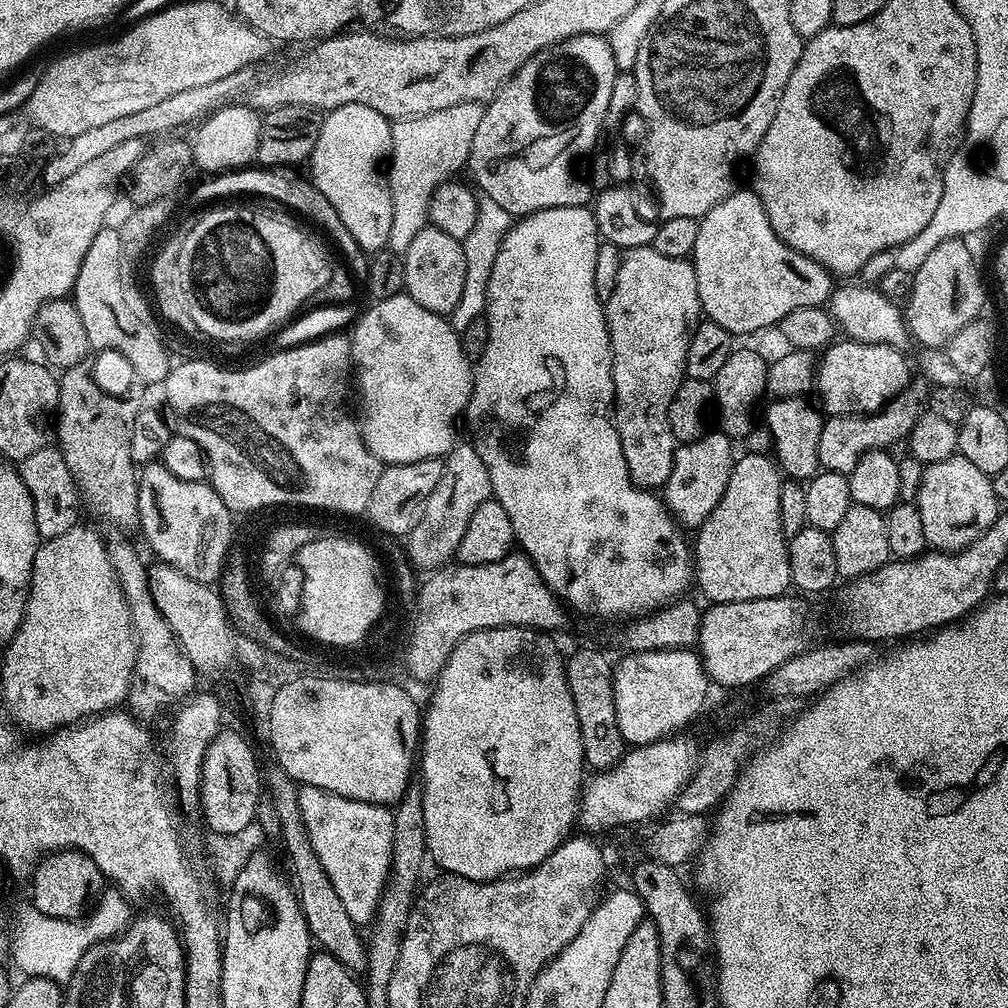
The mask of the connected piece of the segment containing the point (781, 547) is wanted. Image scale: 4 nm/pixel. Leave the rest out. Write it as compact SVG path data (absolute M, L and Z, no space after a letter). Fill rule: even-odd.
M752 452L749 456L741 455L737 459L730 474L730 482L726 482L726 494L722 494L718 506L714 506L695 536L694 580L698 588L700 584L704 591L705 601L713 604L750 602L754 598L783 596L792 588L789 537L782 530L782 472L771 455Z

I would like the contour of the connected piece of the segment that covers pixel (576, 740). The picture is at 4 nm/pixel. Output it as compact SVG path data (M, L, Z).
M483 628L477 632L470 633L466 638L462 638L454 646L454 650L450 654L450 658L446 662L446 666L440 671L440 675L434 681L436 689L432 692L432 701L428 704L428 712L422 716L422 739L418 745L418 776L422 781L424 789L424 813L426 814L426 842L428 843L428 856L434 863L440 867L441 873L450 876L461 876L462 878L470 878L471 880L499 880L501 876L511 876L526 872L530 868L537 868L547 856L554 854L554 850L558 845L564 843L569 836L573 835L574 825L578 820L578 805L580 803L580 794L582 785L585 783L586 765L584 762L584 751L582 750L582 738L578 730L578 714L574 714L574 698L570 698L570 686L566 678L566 660L556 649L556 644L552 641L551 635L545 634L543 631L534 628Z

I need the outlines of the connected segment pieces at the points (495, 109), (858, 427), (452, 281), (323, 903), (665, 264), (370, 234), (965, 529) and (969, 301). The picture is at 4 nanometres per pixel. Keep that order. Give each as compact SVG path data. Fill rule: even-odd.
M603 35L568 37L530 57L496 97L487 101L482 123L474 133L474 142L470 142L466 165L476 179L475 187L512 218L551 208L585 207L593 199L594 189L587 179L579 180L572 167L579 156L587 157L593 151L596 139L602 136L606 106L610 106L610 90L617 71L614 54Z
M916 382L908 387L890 403L885 404L878 412L867 416L828 416L818 438L818 458L820 466L826 472L852 472L854 466L867 452L888 450L903 441L912 432L914 422L920 416L926 404L926 388Z
M426 226L414 234L414 242L403 252L406 266L404 292L418 306L426 306L434 314L447 317L460 304L464 296L464 287L468 284L468 256L464 253L465 245L450 238L446 230Z
M269 762L268 765L265 763L262 768L262 784L267 794L274 798L275 809L279 813L281 834L278 840L280 844L284 843L284 852L288 855L286 872L290 877L293 890L296 891L300 909L306 918L306 926L310 930L313 941L323 951L329 952L334 958L338 958L338 962L342 962L342 966L346 966L350 972L354 974L365 973L368 969L368 950L365 937L358 925L350 918L350 914L346 914L346 906L342 906L342 898L338 898L338 893L334 890L330 877L326 875L326 870L322 870L322 862L318 862L318 854L314 854L314 846L310 846L310 834L306 830L306 822L302 822L302 810L298 806L298 785L296 781L288 777L286 770L282 770L280 764Z
M652 247L647 248L629 248L620 257L620 269L618 270L618 282L614 286L614 294L604 304L604 317L608 323L608 337L612 343L612 377L614 378L615 394L614 399L614 423L616 432L619 434L619 440L622 442L623 456L626 458L628 473L632 483L637 488L646 488L649 490L663 489L664 483L670 478L670 470L674 466L674 454L678 447L678 441L674 438L673 431L670 428L668 420L668 408L673 401L674 394L677 393L678 386L686 379L684 367L686 366L686 350L690 346L690 338L697 324L702 320L702 309L700 299L698 298L698 278L692 265L691 259L666 258L666 254L658 254L658 250Z
M347 104L346 106L338 106L333 108L331 112L327 113L321 119L320 133L318 134L318 142L314 146L310 157L310 165L312 164L312 173L310 179L317 190L317 193L329 204L333 209L331 210L335 216L342 218L342 223L346 226L346 233L360 248L365 248L368 254L375 254L381 250L388 248L388 239L390 238L390 222L394 222L394 206L392 205L392 195L388 189L387 183L382 179L382 172L380 168L380 159L389 155L392 147L392 125L388 117L378 114L378 110L370 110L370 106L362 106L361 104Z
M959 454L950 458L942 458L942 462L927 465L922 474L922 486L914 501L918 514L922 514L922 530L926 534L928 548L937 552L961 552L970 546L979 536L984 536L986 530L994 526L994 522L1002 514L1002 502L994 494L992 477L978 470L970 458Z
M963 239L940 243L936 249L930 250L926 262L918 266L912 277L912 293L903 309L904 323L908 325L909 337L913 341L917 340L921 349L943 349L951 336L958 334L958 330L966 326L966 322L977 319L983 313L980 311L984 308L984 280L976 269L976 260L972 257L971 250L964 244L967 243Z

